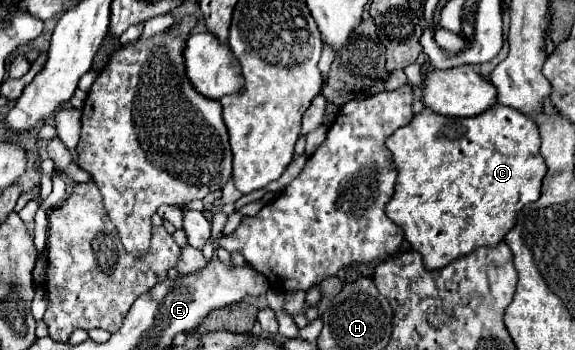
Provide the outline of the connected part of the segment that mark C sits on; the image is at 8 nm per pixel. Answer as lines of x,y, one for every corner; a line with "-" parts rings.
496,104
492,108
488,108
486,112
472,116
472,118
454,118
454,116
440,116
428,108
424,108
420,114
414,114
412,122
404,128
398,128
388,140
386,140
386,148
390,150
398,176
396,176
396,186
394,186
394,194
392,200
388,202
386,208
386,216
398,224
404,230
404,238
410,242
410,246
420,252
420,256
424,258
424,266
428,266
428,270
440,270
442,266
448,266
450,262
454,262
456,258
470,254
472,250
480,248
480,246
496,246
504,240
504,236
512,230
512,226
516,224
516,216
518,212
530,204
536,202
540,198
540,186
542,186
542,178
546,174
546,162
544,158
540,158
540,134
538,134
538,126
532,118
528,118
526,114
520,114
520,110
510,108
510,106
502,106

